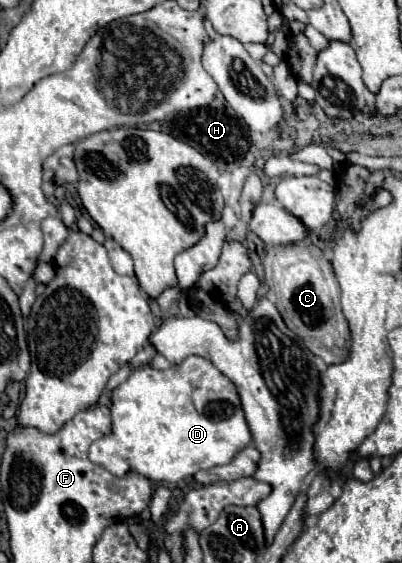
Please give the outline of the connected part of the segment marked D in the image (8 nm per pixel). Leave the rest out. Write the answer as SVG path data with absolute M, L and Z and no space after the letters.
M197 355L187 357L169 371L157 371L149 365L135 369L133 375L113 391L111 401L113 433L91 445L89 459L117 477L123 477L127 471L135 469L151 481L177 483L185 477L193 477L197 471L231 463L241 449L251 445L251 431L245 421L235 385L223 373L219 373L209 359Z

